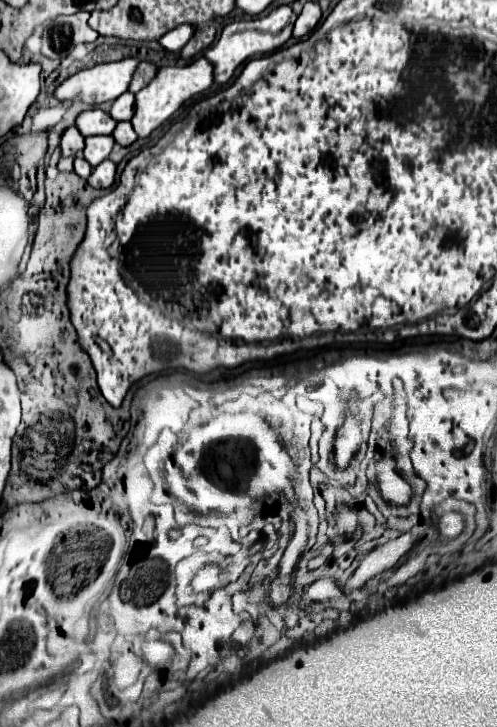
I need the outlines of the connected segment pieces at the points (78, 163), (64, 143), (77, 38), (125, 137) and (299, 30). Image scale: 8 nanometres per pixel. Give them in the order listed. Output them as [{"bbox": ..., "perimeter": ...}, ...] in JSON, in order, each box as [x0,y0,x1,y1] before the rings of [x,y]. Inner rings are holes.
[{"bbox":[74,156,92,180],"perimeter":[[[76,156],[76,160],[74,160],[74,172],[76,172],[80,178],[86,180],[86,178],[92,174],[92,166],[86,164],[86,158],[84,158],[84,156]]]},{"bbox":[60,126,84,156],"perimeter":[[[70,126],[60,140],[62,156],[76,156],[78,152],[82,152],[82,144],[84,144],[84,136],[78,132],[76,126]]]},{"bbox":[42,12,98,58],"perimeter":[[[78,12],[46,22],[42,36],[42,54],[48,58],[64,58],[76,44],[94,42],[98,38],[98,32],[88,26],[88,18],[88,12]]]},{"bbox":[112,122,138,146],"perimeter":[[[118,122],[118,126],[116,126],[116,130],[114,130],[112,136],[114,136],[114,140],[116,140],[120,146],[130,146],[130,144],[134,144],[136,138],[138,138],[138,134],[134,132],[134,128],[132,128],[130,122]]]},{"bbox":[292,2,322,38],"perimeter":[[[308,2],[308,4],[304,6],[302,14],[298,16],[296,24],[294,24],[292,36],[294,36],[294,38],[304,38],[306,34],[310,34],[310,32],[316,28],[316,24],[320,22],[320,18],[322,18],[320,6],[314,4],[314,2]]]}]

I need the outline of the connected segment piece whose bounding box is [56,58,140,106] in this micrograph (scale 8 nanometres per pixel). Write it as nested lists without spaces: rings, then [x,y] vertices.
[[[124,58],[118,62],[98,64],[94,68],[80,70],[56,88],[56,98],[70,100],[74,96],[82,96],[82,100],[90,106],[114,102],[128,90],[138,64],[138,58]]]

